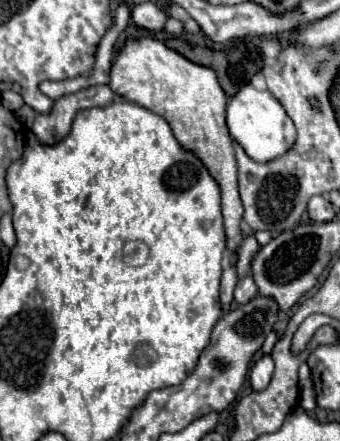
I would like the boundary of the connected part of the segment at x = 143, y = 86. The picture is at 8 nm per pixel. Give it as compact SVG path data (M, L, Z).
M143 36L137 40L125 40L123 48L113 60L109 86L121 98L127 98L129 102L135 102L163 116L169 122L179 144L203 160L203 164L221 188L227 246L233 252L243 240L239 228L239 222L243 218L243 204L237 190L237 162L233 152L233 140L225 124L227 96L217 83L215 72L187 60L177 50L167 48L161 40L153 36Z

